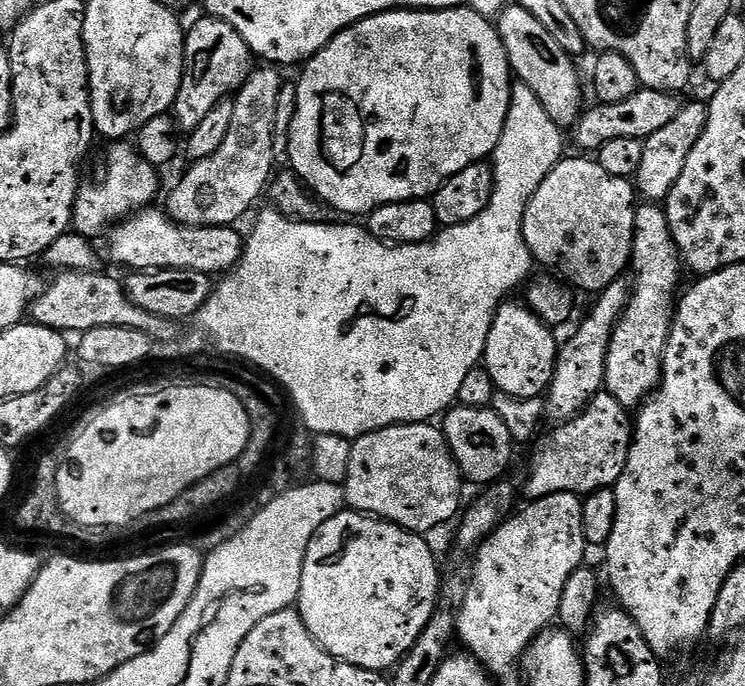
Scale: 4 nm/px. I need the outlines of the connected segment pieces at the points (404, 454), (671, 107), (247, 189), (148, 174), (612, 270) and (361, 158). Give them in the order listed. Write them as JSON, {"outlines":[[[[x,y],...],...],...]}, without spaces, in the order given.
{"outlines":[[[[435,423],[395,424],[365,436],[357,436],[351,443],[348,479],[342,485],[343,499],[351,511],[375,516],[377,520],[388,520],[407,532],[421,534],[429,534],[435,528],[442,527],[447,520],[457,519],[462,508],[460,499],[464,496],[466,481],[460,475],[460,468],[452,456],[448,440]]],[[[641,87],[640,91],[635,92],[632,97],[626,98],[626,102],[593,103],[593,108],[589,112],[587,109],[574,125],[576,144],[588,151],[585,153],[596,154],[613,138],[638,138],[645,141],[650,134],[662,130],[662,126],[667,126],[676,117],[681,103],[679,95],[645,87]]],[[[276,66],[253,67],[244,87],[232,100],[234,122],[230,122],[230,134],[226,134],[222,146],[218,146],[210,158],[195,161],[168,196],[166,211],[176,223],[188,224],[192,228],[232,226],[255,206],[260,195],[265,195],[274,176],[272,164],[276,160],[274,134],[278,122],[278,98],[286,86],[280,72]]],[[[112,142],[107,145],[108,153],[104,156],[104,177],[96,180],[93,184],[81,183],[74,202],[72,211],[72,228],[75,235],[97,238],[109,231],[113,226],[122,220],[127,220],[130,216],[135,216],[137,212],[143,212],[145,208],[153,203],[152,200],[160,192],[161,173],[146,158],[142,158],[139,151],[128,142]]],[[[561,159],[559,164],[546,174],[542,186],[534,190],[534,198],[526,206],[524,215],[524,237],[533,261],[541,269],[555,274],[561,281],[567,282],[581,293],[599,294],[606,286],[625,275],[632,259],[634,242],[634,214],[638,203],[638,193],[631,179],[623,180],[614,174],[606,174],[595,159],[568,160]]],[[[471,6],[441,8],[439,10],[393,10],[368,16],[342,30],[329,44],[303,65],[304,73],[294,84],[296,109],[288,131],[288,159],[291,171],[302,179],[304,184],[323,203],[349,217],[355,217],[386,206],[390,202],[423,200],[431,197],[458,170],[466,166],[487,161],[500,144],[506,126],[508,107],[512,105],[512,85],[514,73],[508,66],[508,55],[500,37],[497,25],[482,18]]]]}

